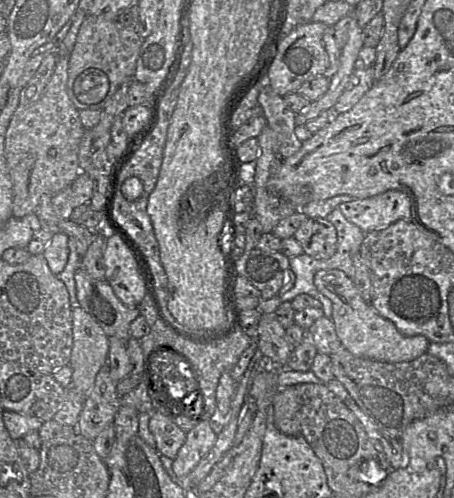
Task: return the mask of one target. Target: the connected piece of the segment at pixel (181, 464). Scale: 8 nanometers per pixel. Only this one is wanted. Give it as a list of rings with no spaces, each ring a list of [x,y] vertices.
[[[199,419],[196,426],[186,434],[186,440],[173,459],[172,469],[176,478],[182,479],[188,475],[200,460],[214,446],[217,434],[210,422]]]

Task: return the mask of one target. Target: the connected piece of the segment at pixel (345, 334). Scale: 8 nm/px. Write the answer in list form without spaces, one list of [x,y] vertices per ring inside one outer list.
[[[338,269],[319,270],[314,276],[319,292],[332,302],[331,320],[343,347],[356,357],[399,363],[415,360],[427,353],[429,341],[422,335],[405,336],[395,325],[379,315],[359,293],[354,282]]]

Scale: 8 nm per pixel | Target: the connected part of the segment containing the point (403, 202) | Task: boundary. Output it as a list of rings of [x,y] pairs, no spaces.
[[[387,190],[369,198],[353,199],[341,203],[337,208],[365,234],[386,228],[400,217],[413,221],[411,200],[399,190]]]

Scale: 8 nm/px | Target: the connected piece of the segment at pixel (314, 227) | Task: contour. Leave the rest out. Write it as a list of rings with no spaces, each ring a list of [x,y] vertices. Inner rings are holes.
[[[308,218],[293,236],[304,253],[319,260],[332,257],[337,250],[337,231],[326,218]]]

